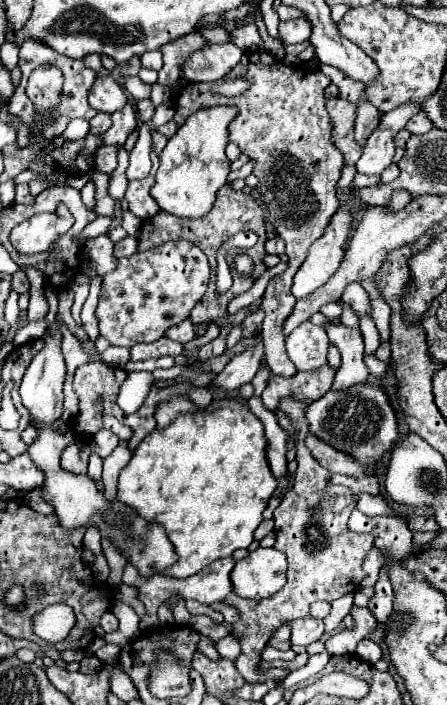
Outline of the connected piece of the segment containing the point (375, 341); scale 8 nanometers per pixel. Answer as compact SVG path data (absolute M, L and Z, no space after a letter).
M371 316L359 318L360 330L364 339L365 354L374 353L380 345L380 335Z

